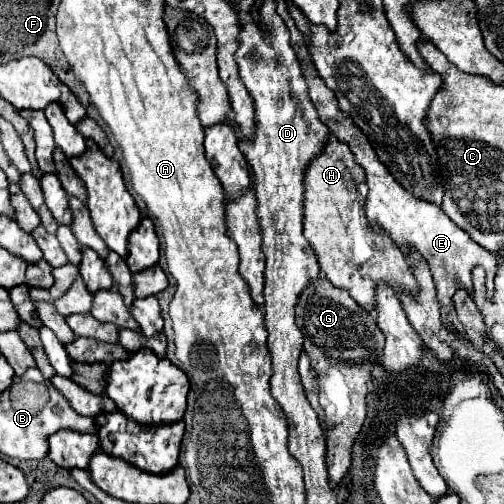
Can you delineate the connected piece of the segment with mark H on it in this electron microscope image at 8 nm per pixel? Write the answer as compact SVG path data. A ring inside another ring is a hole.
M329 133L329 139L325 143L325 149L321 155L309 163L305 169L305 199L303 199L303 235L309 241L311 249L317 255L319 267L325 273L325 277L341 289L347 289L349 295L361 305L361 307L375 307L375 287L379 281L389 283L395 287L395 291L417 291L417 281L411 271L409 259L399 251L399 247L393 247L393 241L387 235L381 235L377 227L373 227L365 217L365 199L367 199L367 185L365 185L365 171L355 163L355 157L351 149L341 143L337 137Z

